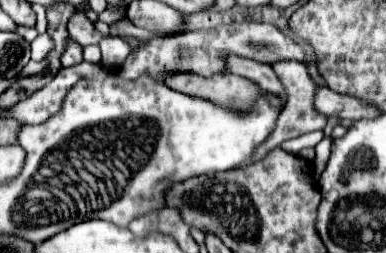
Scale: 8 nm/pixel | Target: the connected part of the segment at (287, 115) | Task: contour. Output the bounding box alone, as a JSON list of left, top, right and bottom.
[238,60,326,168]

